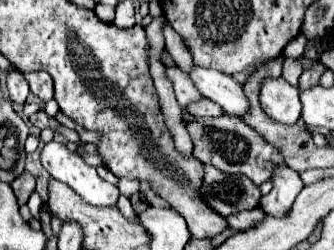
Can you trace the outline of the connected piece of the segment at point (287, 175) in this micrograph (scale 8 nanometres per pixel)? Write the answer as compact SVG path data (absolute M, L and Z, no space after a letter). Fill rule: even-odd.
M274 166L274 172L272 172L272 192L262 196L260 200L260 206L266 214L274 214L274 216L280 216L280 214L286 214L290 210L290 206L294 204L298 192L302 190L302 180L300 180L300 174L290 170L288 166Z

